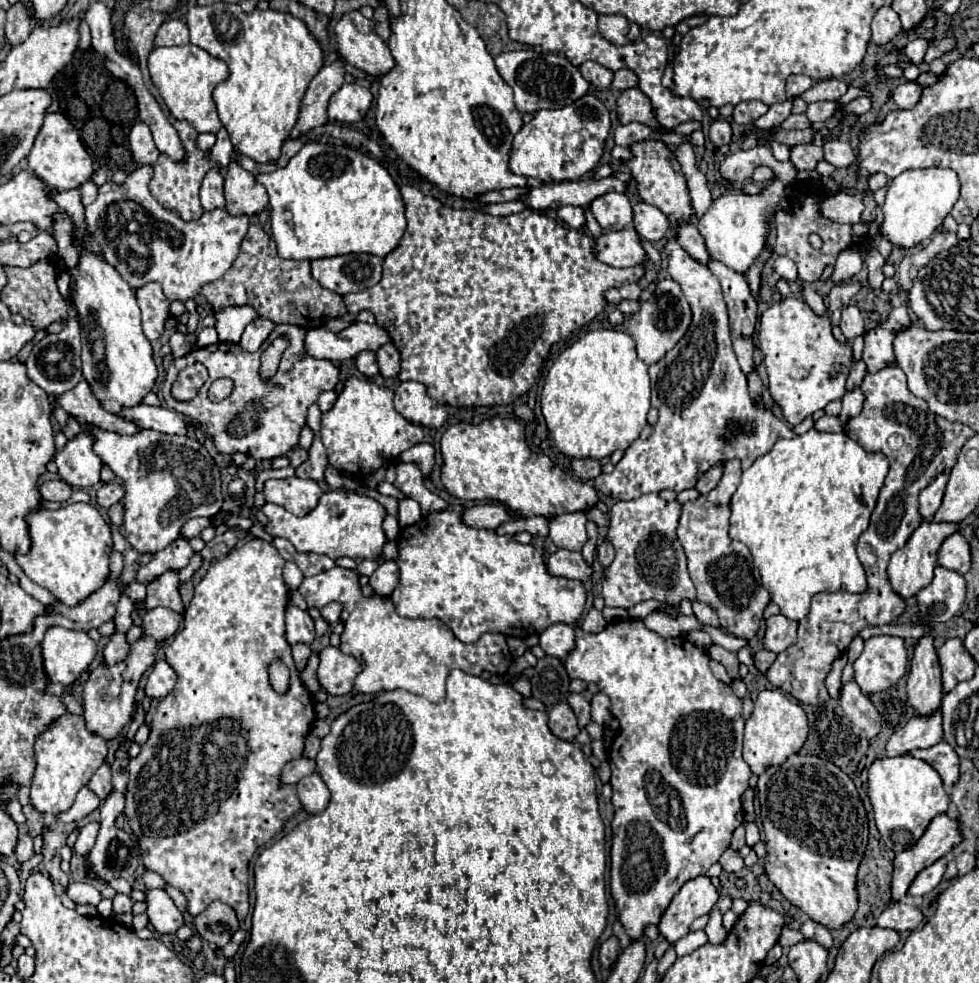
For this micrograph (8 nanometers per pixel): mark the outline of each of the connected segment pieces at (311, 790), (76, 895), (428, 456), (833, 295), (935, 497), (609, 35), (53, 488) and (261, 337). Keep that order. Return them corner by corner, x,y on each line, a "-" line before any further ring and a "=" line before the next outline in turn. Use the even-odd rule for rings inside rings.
317,772
303,778
303,782
297,784
297,794
301,798
303,810
309,814
323,812
331,800
331,792
=
73,882
73,884
67,886
65,892
75,904
97,906
102,900
98,889
88,882
=
421,442
421,444
405,450
399,456
399,462
413,462
413,464
417,464
421,468
421,472
423,472
423,478
429,478
433,466
435,466
435,446
=
843,282
843,284
835,284
833,290
829,292
829,320
833,326
839,326
839,318
841,318
841,310
845,308
845,304
849,302
849,298
853,294
857,294
859,286
851,284
851,282
=
941,474
919,494
919,514
923,520
931,520
933,514
937,512
937,508
941,506
941,498
945,494
945,484
947,484
947,474
=
599,16
599,34
615,46
623,46
631,42
627,34
635,34
635,38
639,38
639,28
623,16
=
63,480
45,482
45,484
41,484
39,490
41,490
43,500
51,500
51,502
65,502
65,500
69,500
69,496
73,492
73,488
=
257,318
257,320
249,322
247,328
245,328
245,332
243,332
243,336
241,336
239,346
241,346
243,350
247,350
247,352
259,350
259,346
265,342
265,338
267,338
269,332
273,330
273,326
275,326
273,322
267,322
267,320
263,320
263,318

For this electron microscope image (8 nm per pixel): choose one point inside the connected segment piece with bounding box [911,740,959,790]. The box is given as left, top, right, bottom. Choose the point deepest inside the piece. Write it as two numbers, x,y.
942,757

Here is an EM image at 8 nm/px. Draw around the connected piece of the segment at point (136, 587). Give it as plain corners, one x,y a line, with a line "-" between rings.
137,581
122,586
122,590
134,603
142,602
146,597
146,586

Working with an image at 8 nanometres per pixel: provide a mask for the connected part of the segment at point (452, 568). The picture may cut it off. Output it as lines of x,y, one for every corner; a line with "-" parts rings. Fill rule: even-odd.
449,506
405,528
399,540
399,586
390,596
399,616
439,618
467,644
477,642
485,632
525,638
557,622
577,624
585,606
579,580
549,576
541,550
519,544
513,536
469,528
459,520
459,512
463,506
-
427,550
441,550
441,572
439,558
425,556
431,554

